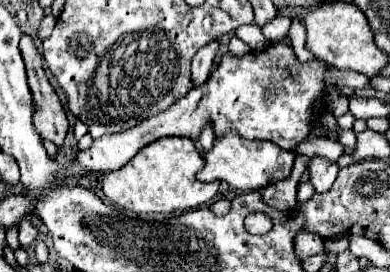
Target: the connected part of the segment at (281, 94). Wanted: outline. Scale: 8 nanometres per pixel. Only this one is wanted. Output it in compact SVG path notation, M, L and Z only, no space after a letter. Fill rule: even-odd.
M270 44L266 50L248 52L244 58L224 54L210 78L202 86L192 88L182 100L176 100L176 104L172 104L166 112L142 120L136 124L136 128L128 128L128 132L96 138L88 150L78 152L66 170L64 180L120 170L144 146L164 136L184 136L198 140L200 130L208 122L214 124L216 136L222 136L228 130L236 130L244 138L270 140L280 148L294 150L294 146L308 136L316 116L316 104L330 88L330 84L324 84L322 80L324 70L326 64L320 60L310 64L298 62L294 50L288 44Z

